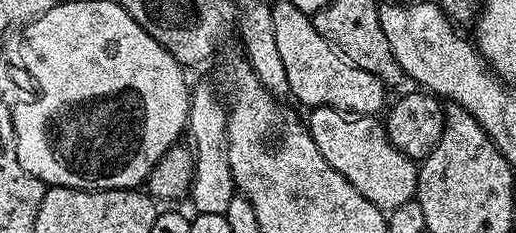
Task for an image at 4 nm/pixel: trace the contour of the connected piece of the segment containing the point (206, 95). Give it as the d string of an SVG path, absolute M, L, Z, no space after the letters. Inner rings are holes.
M199 84L190 89L191 109L187 115L186 135L191 135L189 139L190 147L195 154L195 174L191 183L189 201L195 207L198 214L221 214L226 216L229 210L229 202L237 195L237 189L233 182L233 170L229 170L229 154L227 153L227 104L219 101L219 96L207 84Z

